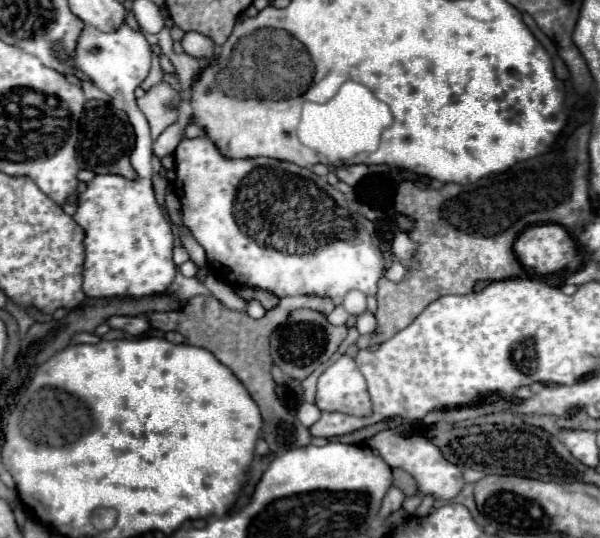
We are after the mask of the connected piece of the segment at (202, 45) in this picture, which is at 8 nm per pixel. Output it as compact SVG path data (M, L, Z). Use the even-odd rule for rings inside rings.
M188 31L180 43L182 43L184 53L188 53L196 59L206 59L206 57L212 57L212 53L214 53L214 41L198 31Z

